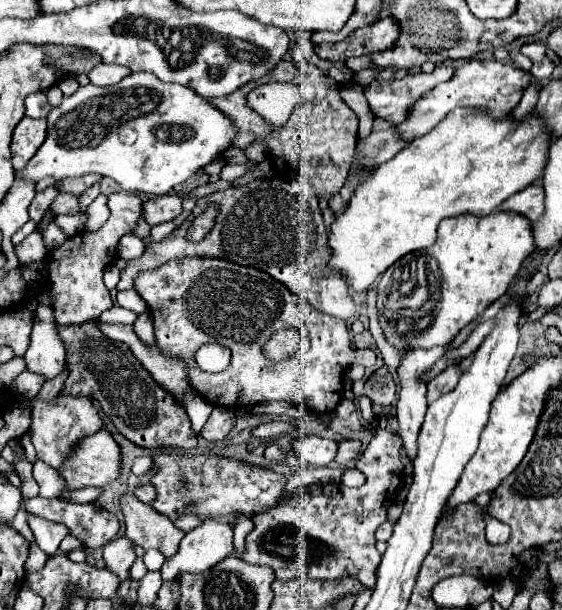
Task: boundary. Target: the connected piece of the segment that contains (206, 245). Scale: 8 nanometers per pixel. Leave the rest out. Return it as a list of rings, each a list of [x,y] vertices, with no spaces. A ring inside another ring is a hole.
[[[283,178],[257,180],[241,188],[229,188],[201,198],[193,214],[175,232],[171,232],[163,242],[149,246],[141,258],[127,260],[125,268],[121,270],[117,290],[133,288],[133,282],[141,272],[155,270],[169,260],[187,256],[225,258],[227,262],[263,270],[281,284],[285,284],[293,294],[307,300],[319,312],[349,320],[355,314],[355,304],[349,296],[345,278],[329,266],[333,254],[329,250],[327,238],[329,236],[317,206],[317,196],[309,184]],[[209,200],[215,200],[221,206],[219,218],[215,220],[215,228],[211,230],[211,234],[207,234],[203,242],[189,244],[185,240],[185,232],[191,226],[191,220],[205,208]]]

